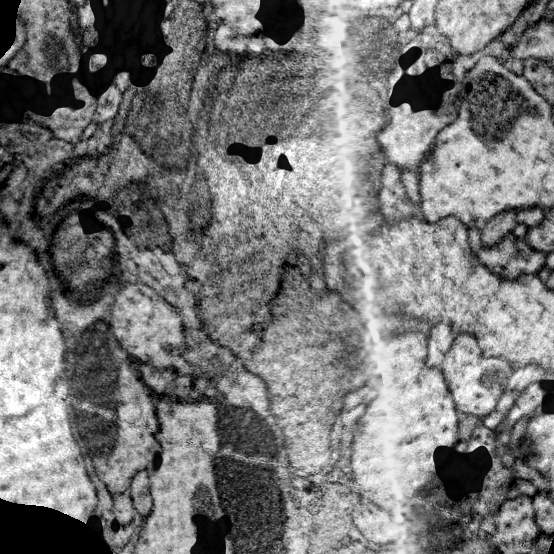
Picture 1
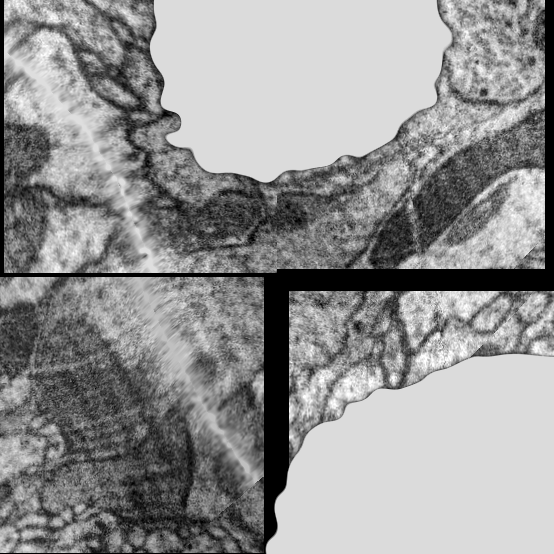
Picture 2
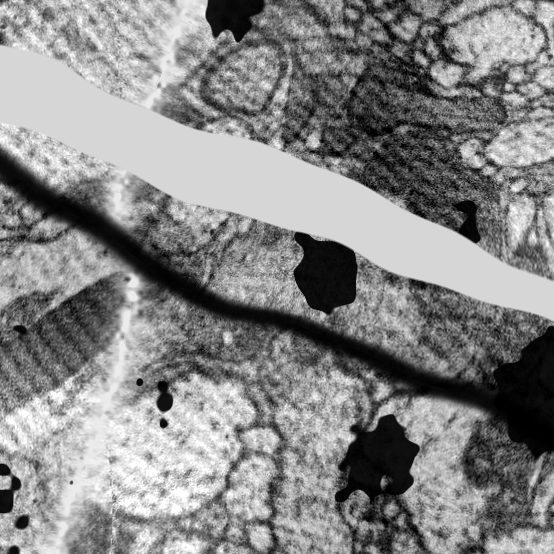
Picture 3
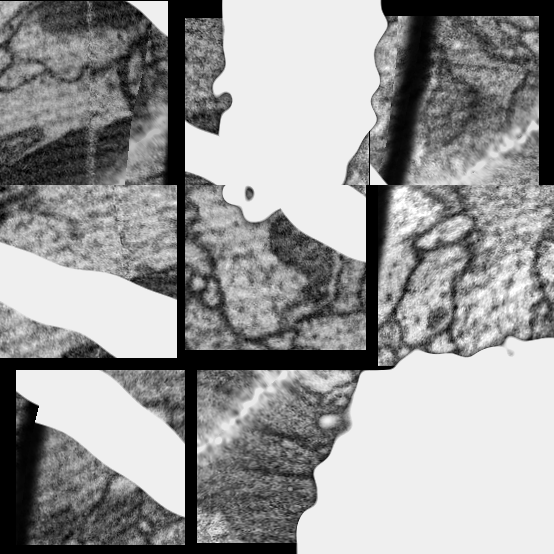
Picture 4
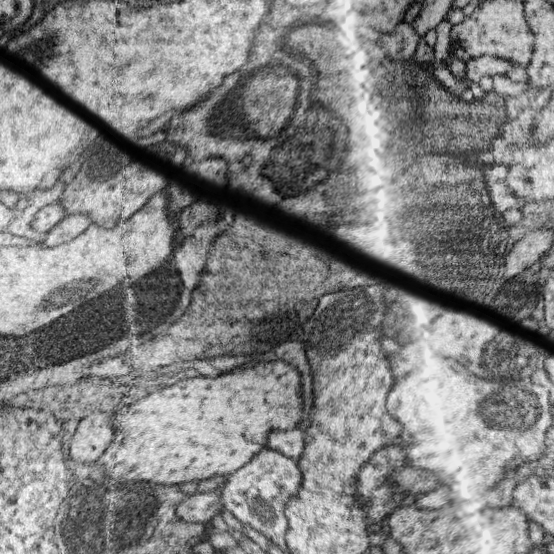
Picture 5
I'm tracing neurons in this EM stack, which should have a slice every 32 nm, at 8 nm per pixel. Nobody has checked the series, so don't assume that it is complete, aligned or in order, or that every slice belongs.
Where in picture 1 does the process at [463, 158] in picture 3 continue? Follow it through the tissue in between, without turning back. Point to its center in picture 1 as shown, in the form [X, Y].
[229, 41]

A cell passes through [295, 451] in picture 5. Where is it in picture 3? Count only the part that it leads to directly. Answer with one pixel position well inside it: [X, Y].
[265, 440]

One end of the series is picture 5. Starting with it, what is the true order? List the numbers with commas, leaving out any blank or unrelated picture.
5, 2, 1, 4, 3

